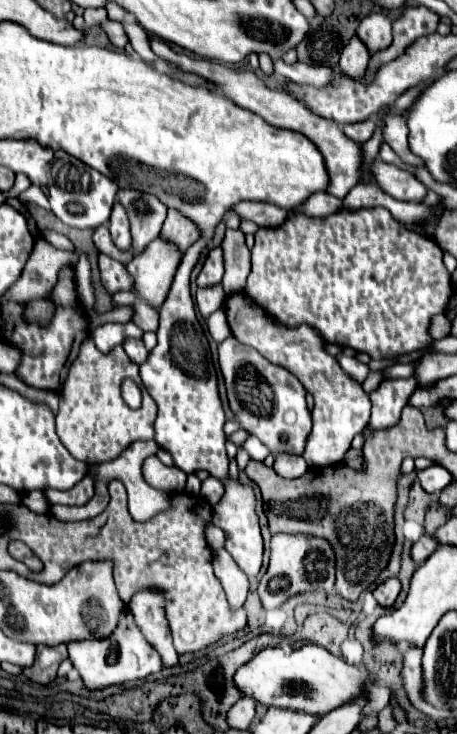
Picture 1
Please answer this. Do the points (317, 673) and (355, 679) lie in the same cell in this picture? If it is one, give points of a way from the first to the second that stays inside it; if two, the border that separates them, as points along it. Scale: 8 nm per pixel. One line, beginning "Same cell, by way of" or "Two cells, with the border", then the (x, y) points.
Same cell, by way of (338, 683)

